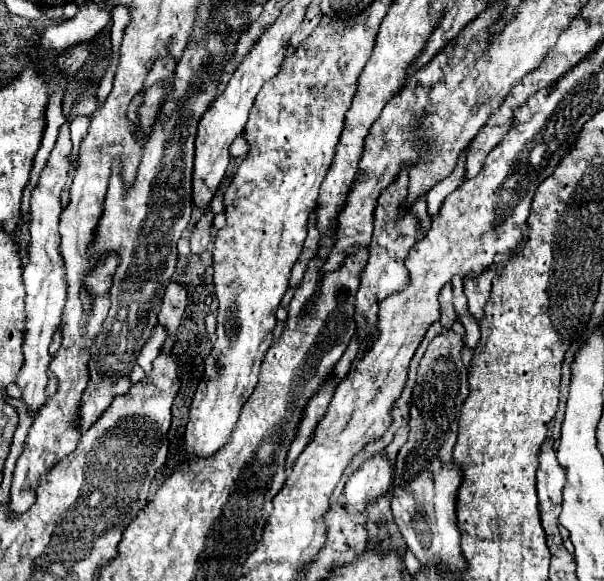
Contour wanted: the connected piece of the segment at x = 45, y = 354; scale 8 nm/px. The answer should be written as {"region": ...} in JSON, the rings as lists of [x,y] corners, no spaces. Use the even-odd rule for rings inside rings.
{"region":[[[65,122],[59,128],[59,136],[55,142],[55,148],[51,150],[45,168],[39,174],[39,182],[31,192],[31,202],[29,202],[29,246],[27,246],[27,266],[23,270],[23,282],[27,290],[25,298],[25,310],[27,310],[27,334],[25,334],[25,344],[23,344],[23,354],[25,354],[25,366],[19,372],[17,386],[21,388],[23,404],[31,418],[43,408],[43,402],[47,402],[45,386],[47,386],[47,366],[51,362],[49,356],[49,344],[51,336],[57,330],[57,324],[61,322],[61,314],[65,308],[65,296],[67,296],[67,286],[63,280],[65,274],[65,262],[59,250],[59,214],[61,214],[61,192],[65,190],[67,176],[71,170],[71,138],[69,138],[69,122]]]}

